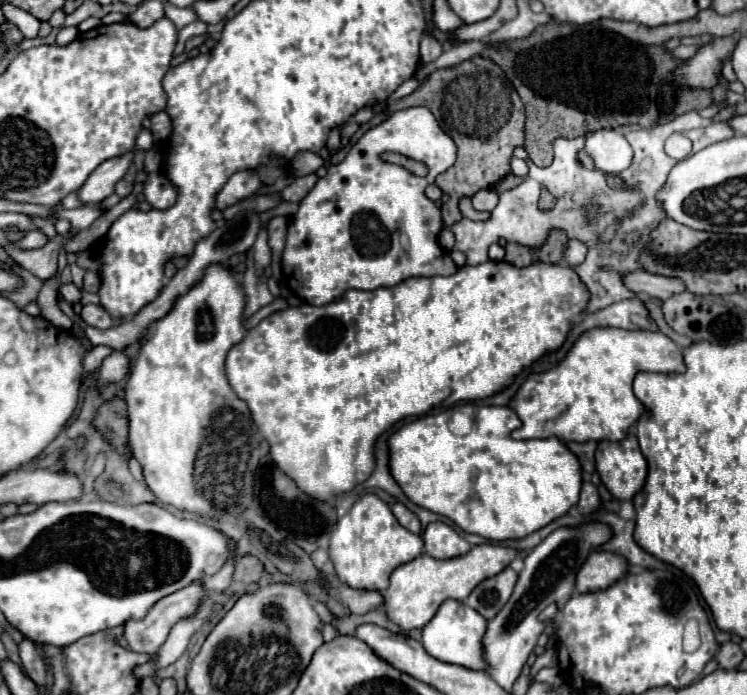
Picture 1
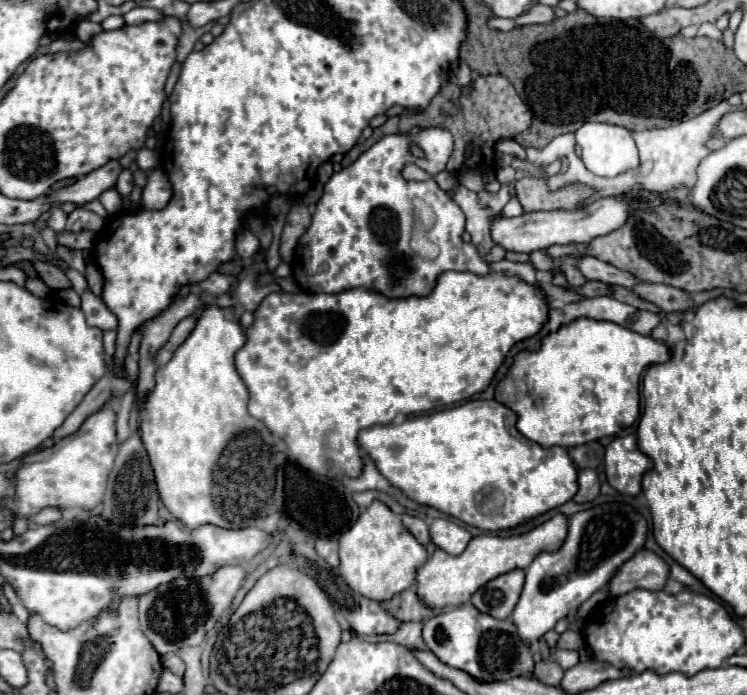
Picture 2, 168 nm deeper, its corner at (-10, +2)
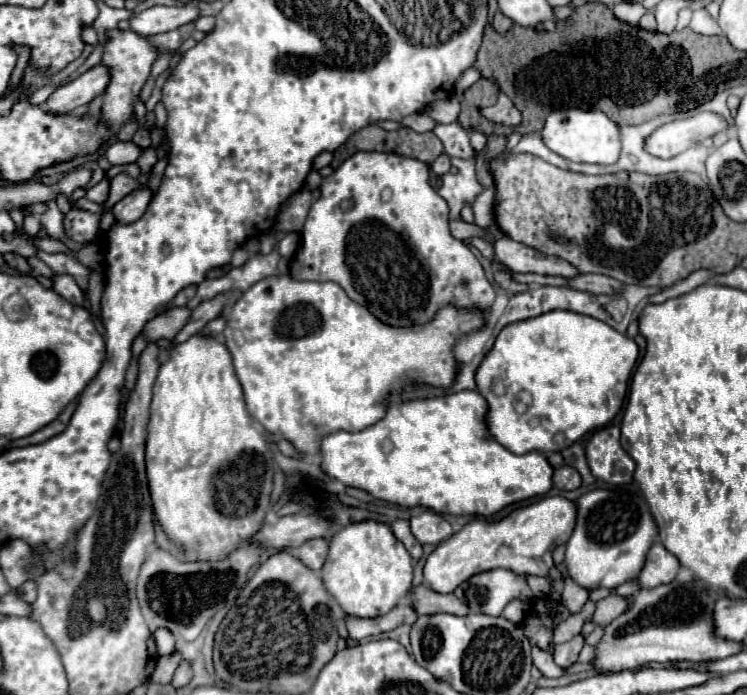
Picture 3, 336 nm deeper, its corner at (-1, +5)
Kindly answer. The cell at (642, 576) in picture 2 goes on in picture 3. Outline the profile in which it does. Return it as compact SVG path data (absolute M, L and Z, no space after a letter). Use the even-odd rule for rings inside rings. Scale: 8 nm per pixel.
M655 543L647 555L647 563L639 573L641 587L657 587L661 583L671 583L679 571L679 559L669 553L661 543Z

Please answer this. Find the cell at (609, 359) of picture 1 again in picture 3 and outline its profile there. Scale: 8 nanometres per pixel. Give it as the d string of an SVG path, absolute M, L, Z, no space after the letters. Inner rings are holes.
M549 311L505 325L495 339L493 349L475 371L477 391L487 401L487 437L499 441L503 447L519 455L527 451L559 451L559 445L551 441L557 431L565 433L569 439L565 445L575 443L585 433L605 427L619 413L637 357L639 349L633 339L617 333L603 321L587 315L575 315L573 311Z

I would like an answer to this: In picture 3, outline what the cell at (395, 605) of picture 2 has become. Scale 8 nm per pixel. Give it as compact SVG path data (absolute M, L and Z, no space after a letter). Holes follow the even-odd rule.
M419 585L413 589L411 597L415 599L415 611L419 615L433 613L451 613L451 615L467 615L469 607L461 603L453 593L437 593L427 585Z

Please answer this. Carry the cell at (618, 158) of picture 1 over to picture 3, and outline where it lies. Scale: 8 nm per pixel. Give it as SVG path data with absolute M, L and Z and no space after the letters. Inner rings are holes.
M555 109L545 117L541 139L553 153L577 163L611 165L619 159L619 151L621 151L619 127L603 111Z

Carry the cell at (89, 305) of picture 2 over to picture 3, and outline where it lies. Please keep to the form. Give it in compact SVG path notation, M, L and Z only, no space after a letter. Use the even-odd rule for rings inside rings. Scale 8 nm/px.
M55 275L51 281L53 281L53 289L61 297L65 297L69 303L83 305L83 293L81 293L81 289L77 287L77 283L71 275Z

